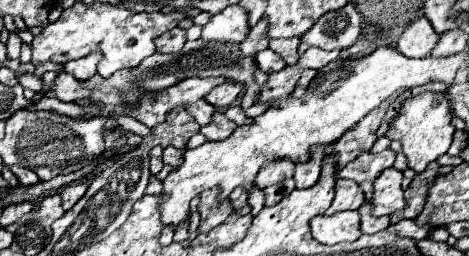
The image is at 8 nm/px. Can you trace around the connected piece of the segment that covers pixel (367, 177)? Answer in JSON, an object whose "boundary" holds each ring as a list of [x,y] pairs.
{"boundary":[[[383,149],[381,153],[371,153],[371,151],[363,151],[355,161],[347,163],[337,177],[345,177],[345,179],[353,179],[359,183],[359,187],[365,193],[365,201],[371,203],[373,199],[373,183],[375,179],[383,173],[383,169],[393,167],[395,163],[395,151],[393,149]]]}

